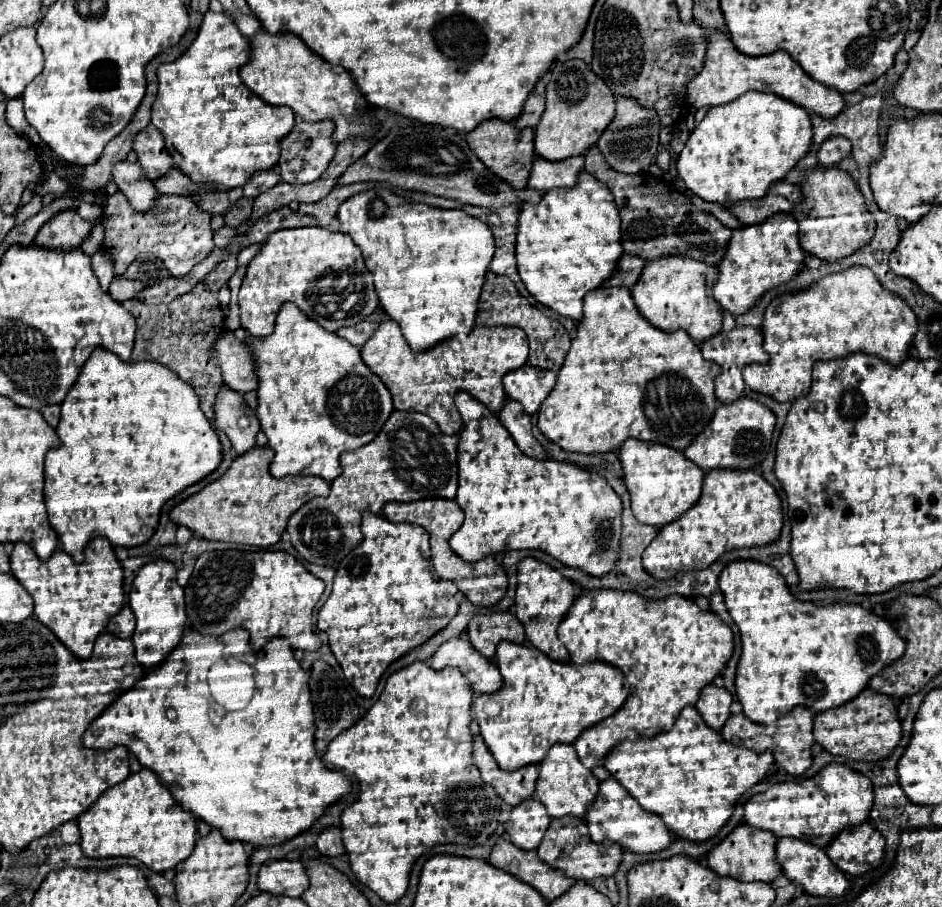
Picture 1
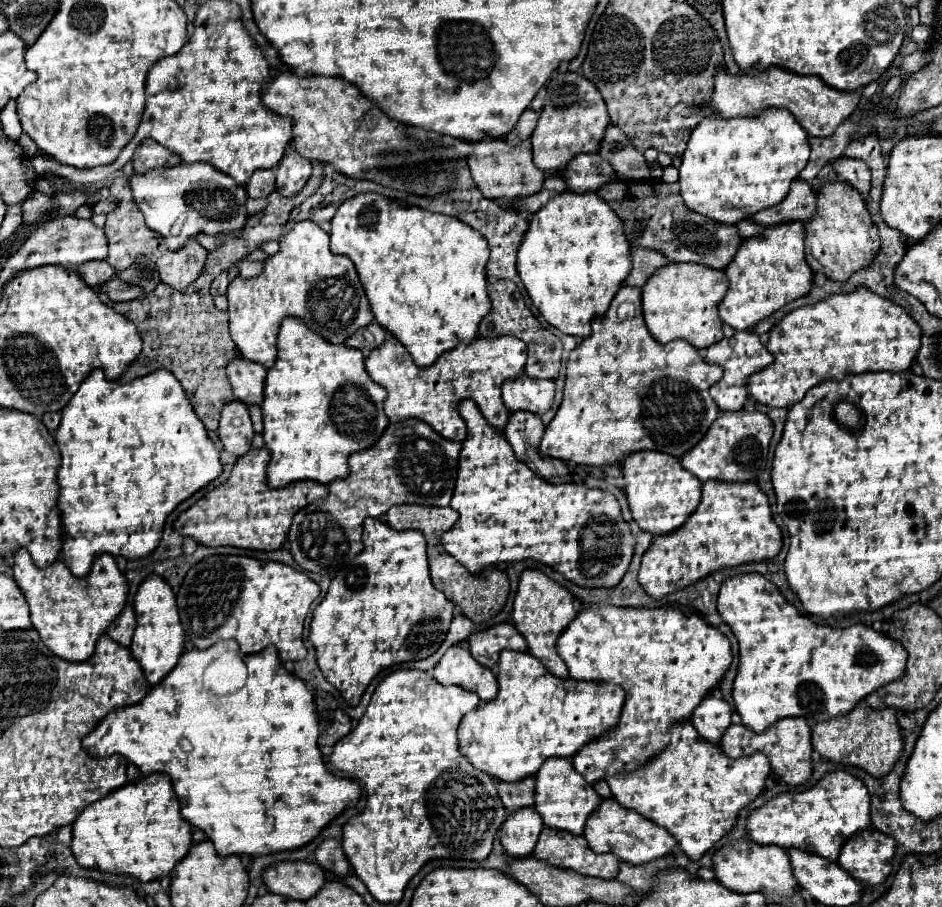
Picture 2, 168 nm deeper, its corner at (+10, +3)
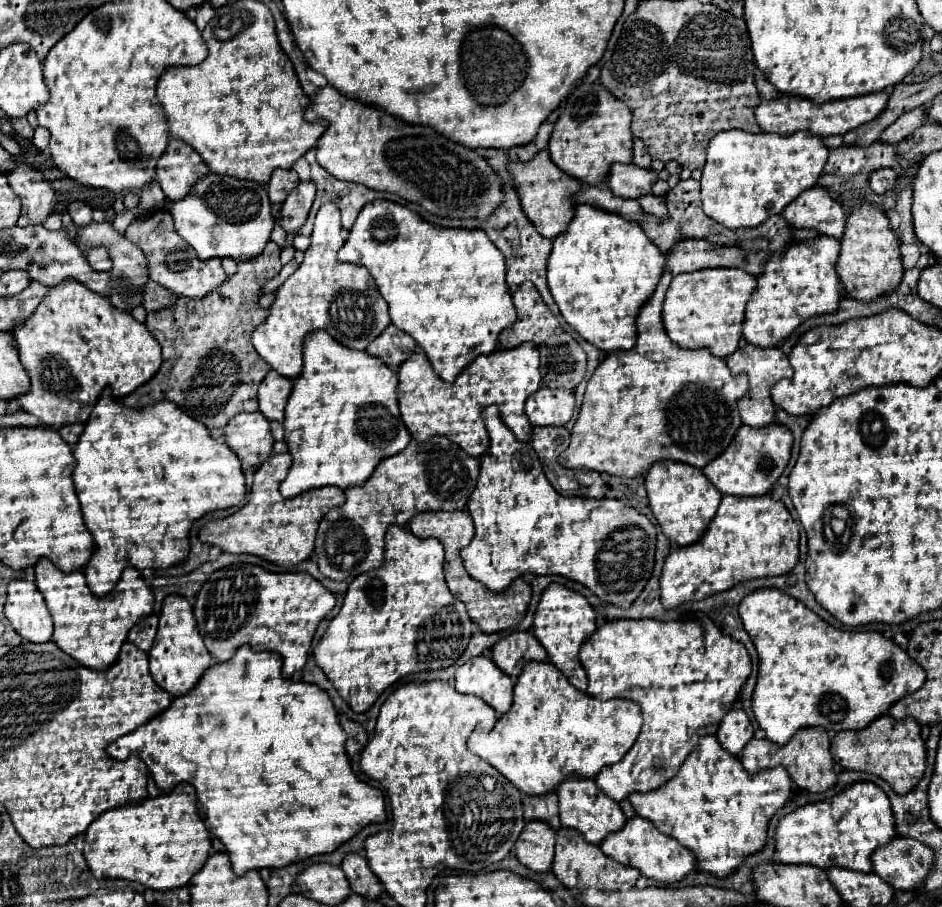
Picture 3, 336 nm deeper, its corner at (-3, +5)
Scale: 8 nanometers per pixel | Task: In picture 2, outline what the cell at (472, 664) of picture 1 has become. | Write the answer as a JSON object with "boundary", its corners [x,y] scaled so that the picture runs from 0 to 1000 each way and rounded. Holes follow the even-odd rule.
{"boundary":[[[496,710],[479,712],[458,743],[468,754],[485,754],[489,759],[506,763],[513,774],[523,772],[530,761],[525,743],[502,728]]]}

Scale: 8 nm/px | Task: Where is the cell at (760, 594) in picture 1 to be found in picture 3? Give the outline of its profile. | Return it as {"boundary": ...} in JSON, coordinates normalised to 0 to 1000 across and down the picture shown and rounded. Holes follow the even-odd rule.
{"boundary":[[[824,648],[794,655],[788,662],[783,677],[807,723],[798,783],[807,803],[813,807],[813,814],[826,822],[832,822],[849,803],[858,800],[873,800],[885,809],[894,805],[915,805],[930,792],[943,787],[947,776],[958,772],[962,765],[972,763],[983,752],[983,741],[972,734],[955,712],[941,706],[936,699],[890,695],[868,681],[851,664],[826,653]]]}

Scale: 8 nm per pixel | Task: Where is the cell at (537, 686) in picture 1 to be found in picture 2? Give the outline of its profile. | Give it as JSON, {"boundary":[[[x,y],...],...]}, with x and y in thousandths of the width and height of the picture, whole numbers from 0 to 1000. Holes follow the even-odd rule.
{"boundary":[[[547,717],[532,719],[528,730],[528,752],[530,765],[515,776],[511,774],[504,783],[492,789],[487,798],[487,811],[489,825],[502,845],[530,860],[553,860],[553,856],[568,856],[576,838],[585,834],[606,836],[619,820],[655,798],[663,772],[663,763],[657,754],[591,748],[581,741],[581,736],[568,723]]]}

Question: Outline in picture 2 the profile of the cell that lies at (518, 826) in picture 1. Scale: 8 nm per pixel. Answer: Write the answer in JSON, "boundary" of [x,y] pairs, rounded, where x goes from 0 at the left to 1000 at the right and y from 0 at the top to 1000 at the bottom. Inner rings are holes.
{"boundary":[[[566,889],[542,895],[530,913],[530,926],[540,944],[555,946],[566,942],[576,904]]]}

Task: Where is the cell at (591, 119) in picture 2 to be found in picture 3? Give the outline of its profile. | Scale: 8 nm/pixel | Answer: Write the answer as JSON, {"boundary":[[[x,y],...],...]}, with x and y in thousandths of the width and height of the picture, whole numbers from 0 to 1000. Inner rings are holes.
{"boundary":[[[616,90],[601,108],[597,123],[599,126],[588,137],[586,154],[582,161],[584,174],[594,187],[620,203],[635,205],[643,198],[652,179],[671,179],[671,123],[660,110],[645,104],[641,95]]]}

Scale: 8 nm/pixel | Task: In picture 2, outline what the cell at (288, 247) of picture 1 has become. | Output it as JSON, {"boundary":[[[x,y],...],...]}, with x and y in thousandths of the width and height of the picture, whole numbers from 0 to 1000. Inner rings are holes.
{"boundary":[[[315,245],[298,265],[296,278],[279,289],[279,300],[271,307],[249,304],[243,320],[245,370],[256,393],[288,404],[296,355],[303,348],[320,351],[332,366],[354,379],[362,379],[379,362],[396,355],[396,344],[379,298],[368,282],[358,282],[349,273],[349,258],[334,245]]]}

